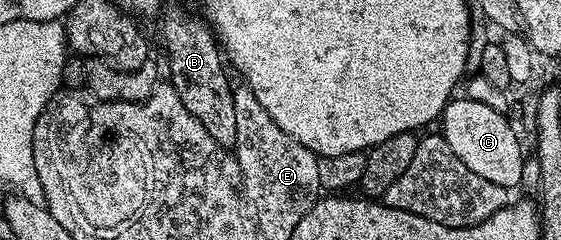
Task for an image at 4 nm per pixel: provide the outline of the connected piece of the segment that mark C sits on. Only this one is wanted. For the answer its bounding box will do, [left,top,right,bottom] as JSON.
[439,99,525,191]

